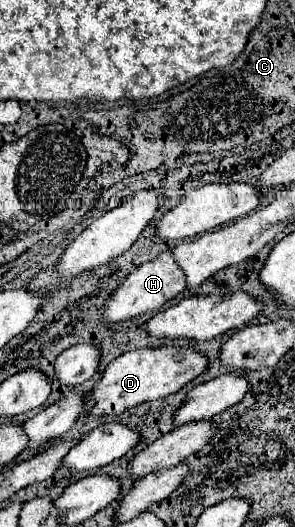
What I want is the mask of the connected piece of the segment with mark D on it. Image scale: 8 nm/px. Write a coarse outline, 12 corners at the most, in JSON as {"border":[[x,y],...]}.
{"border":[[190,348],[124,352],[88,392],[86,414],[118,416],[202,374]]}

